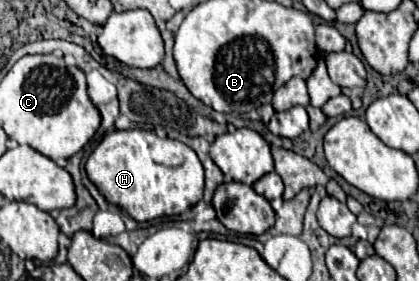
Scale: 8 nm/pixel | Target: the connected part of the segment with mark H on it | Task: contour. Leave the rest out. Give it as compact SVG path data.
M114 130L90 154L88 178L100 194L124 208L136 222L160 216L176 216L200 202L204 194L204 170L196 152L172 138L158 138L148 130Z

